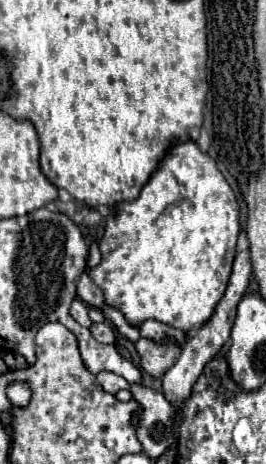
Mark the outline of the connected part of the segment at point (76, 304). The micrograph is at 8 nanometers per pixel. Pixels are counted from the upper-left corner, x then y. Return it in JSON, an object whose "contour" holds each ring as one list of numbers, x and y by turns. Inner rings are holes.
{"contour":[[76,298,76,300,70,304,70,316,72,316,78,324,82,324,82,326,86,326,86,328,92,324,92,320,90,320,90,316,88,316,88,304,82,302,80,298]]}

